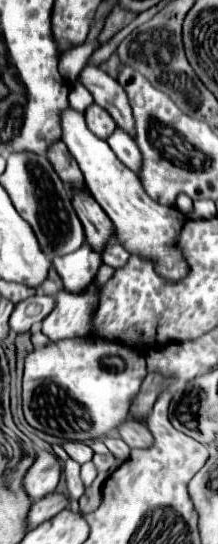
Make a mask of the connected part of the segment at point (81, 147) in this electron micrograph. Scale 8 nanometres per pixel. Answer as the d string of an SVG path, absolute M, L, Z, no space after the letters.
M69 106L67 110L63 110L63 114L61 114L61 130L63 130L61 140L67 144L69 152L71 152L73 158L77 160L77 164L79 164L79 168L81 168L81 172L83 172L85 184L87 184L87 188L91 190L93 198L99 202L99 206L103 206L103 210L105 210L107 216L111 218L111 222L113 222L113 226L115 226L115 230L117 230L117 234L119 234L119 238L121 238L121 242L123 242L123 246L125 246L131 254L143 254L143 256L147 256L149 260L153 258L155 270L159 270L159 274L161 274L163 278L169 278L169 280L179 280L179 278L183 278L183 276L187 274L187 264L183 262L179 250L175 250L173 240L177 238L179 230L183 228L185 216L183 216L177 208L167 208L167 206L161 206L161 204L153 202L153 200L145 194L145 190L143 190L143 186L141 186L137 174L135 174L133 170L129 170L129 168L115 156L115 152L111 150L111 146L109 146L105 140L101 140L99 136L95 136L95 134L87 128L85 116L83 116L81 112L77 112L77 110L71 108L71 106Z

